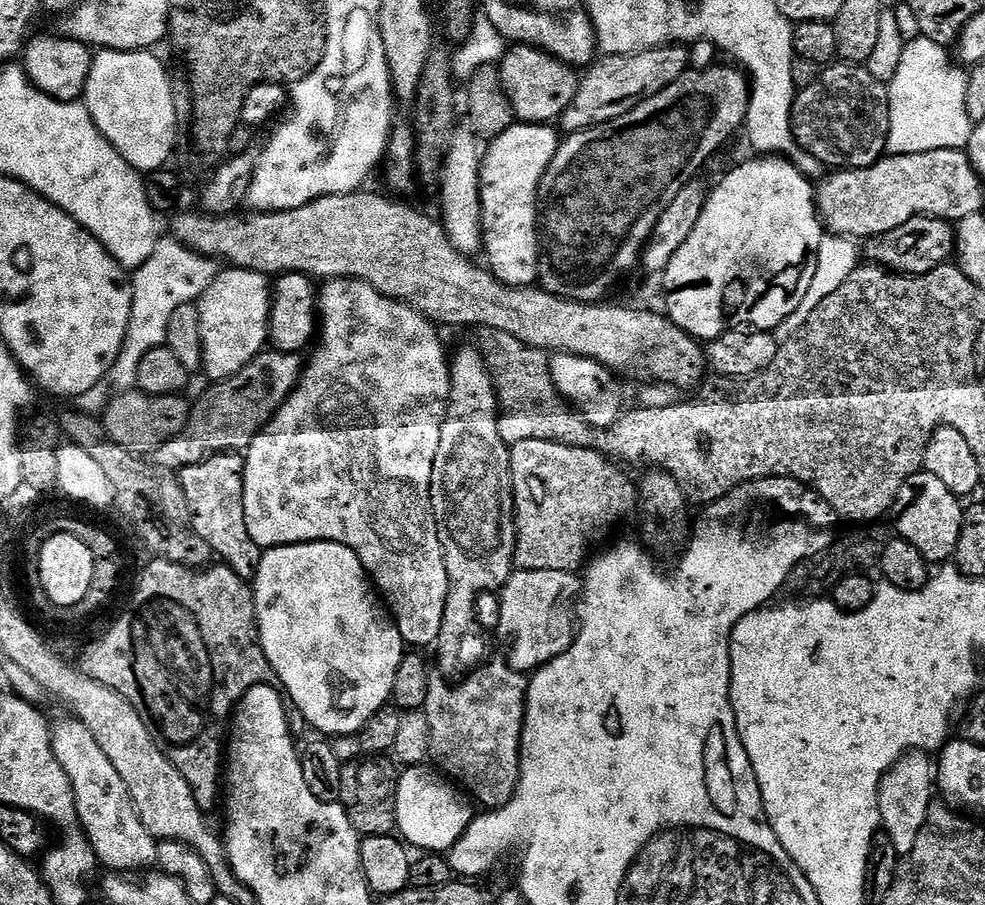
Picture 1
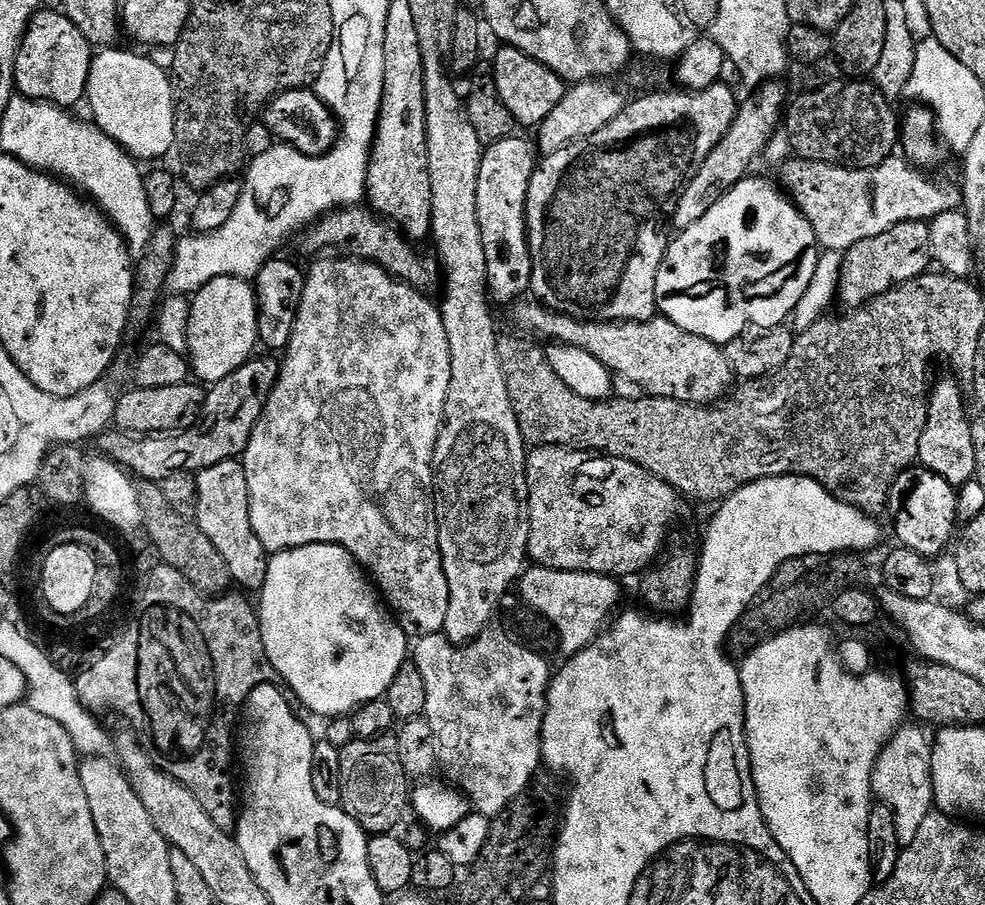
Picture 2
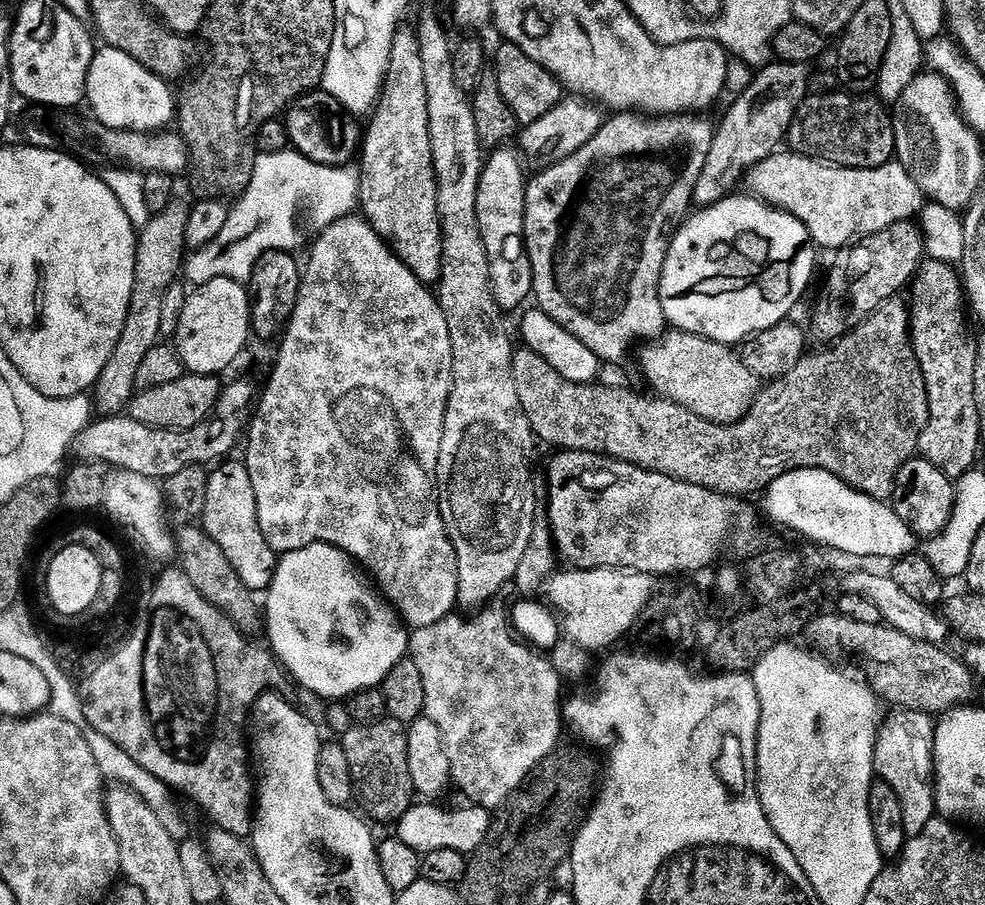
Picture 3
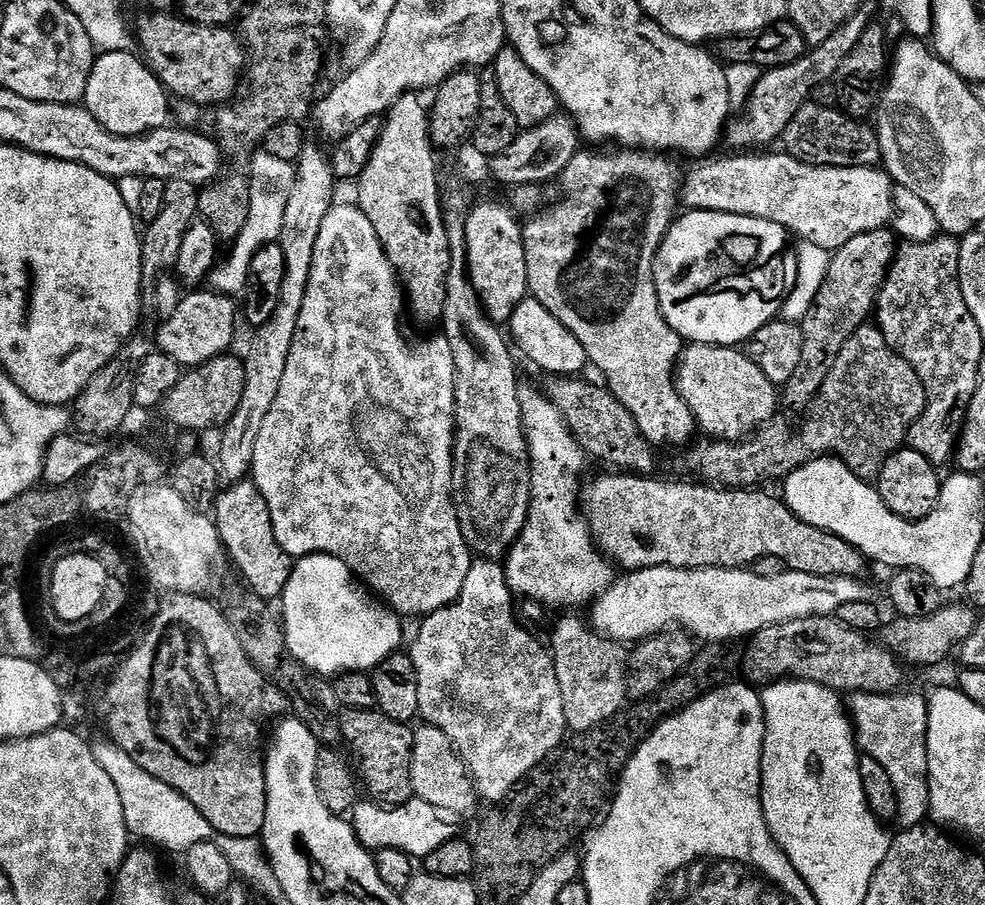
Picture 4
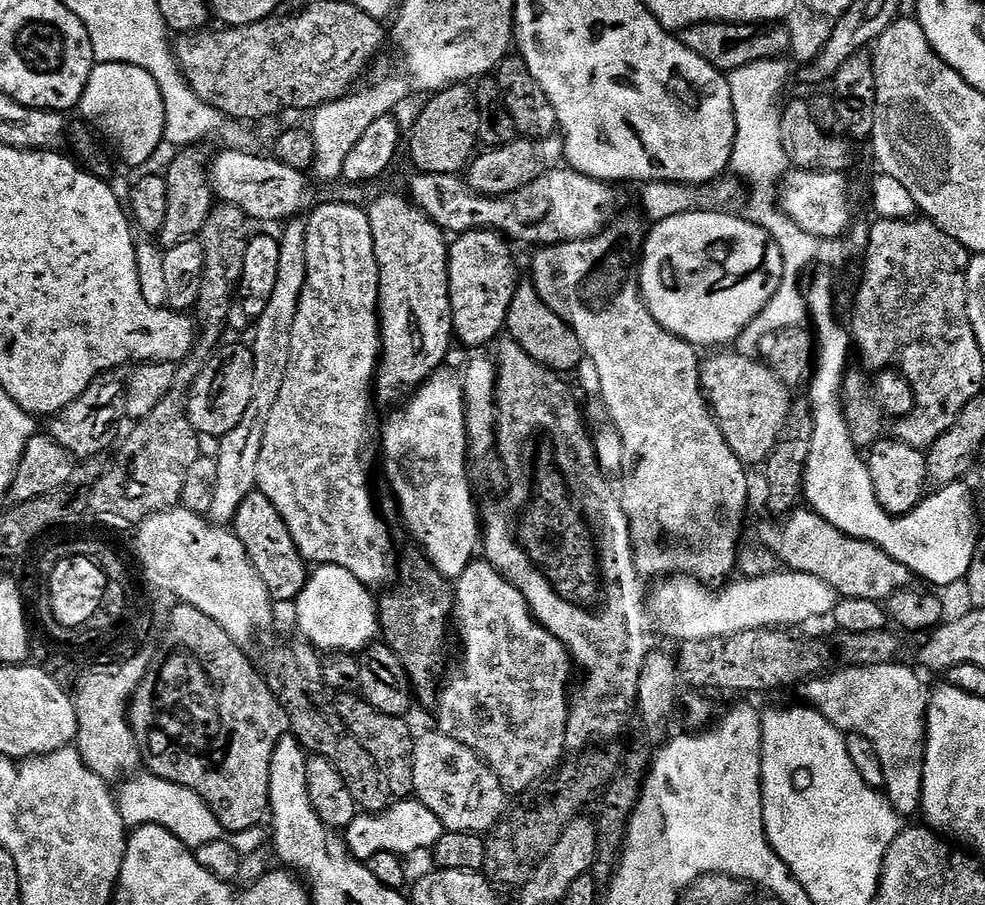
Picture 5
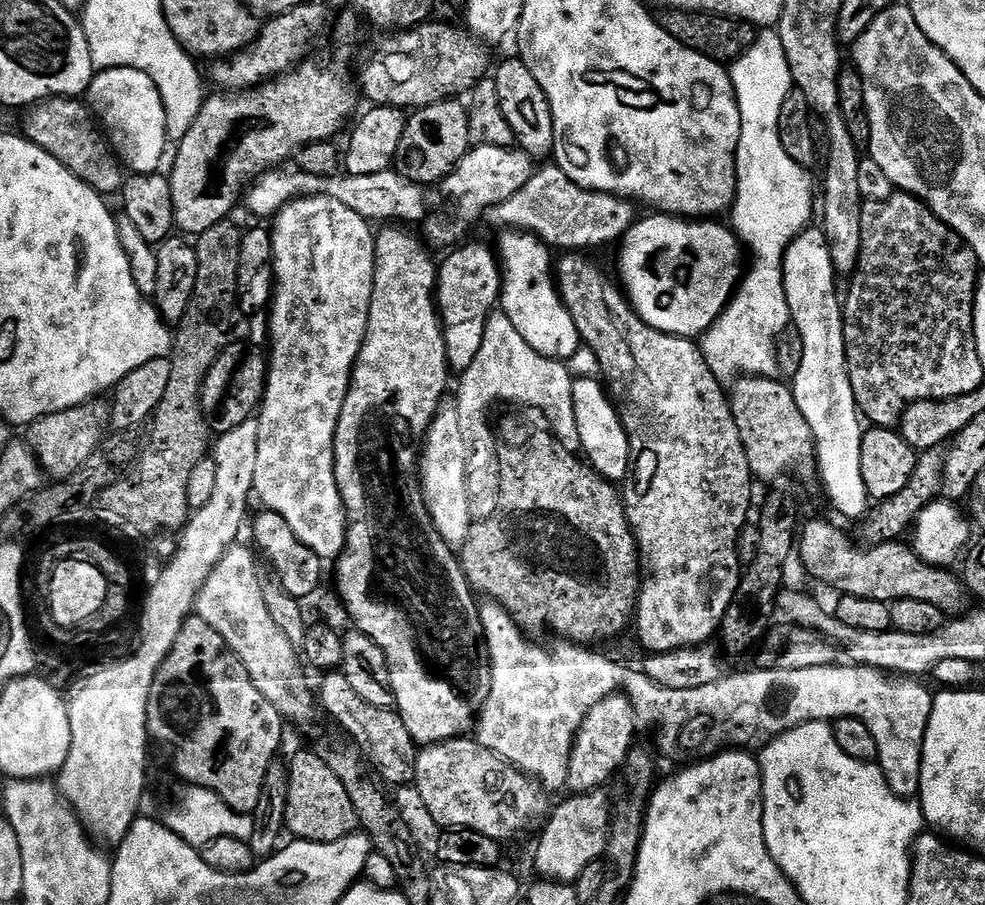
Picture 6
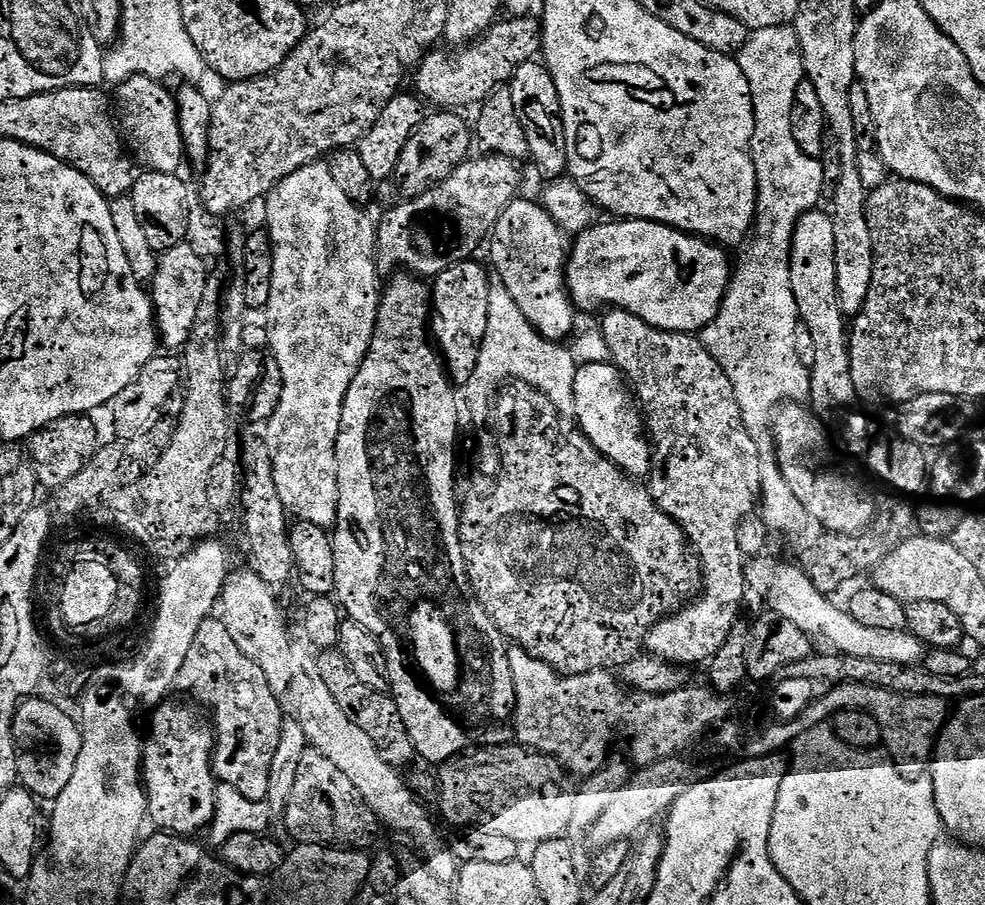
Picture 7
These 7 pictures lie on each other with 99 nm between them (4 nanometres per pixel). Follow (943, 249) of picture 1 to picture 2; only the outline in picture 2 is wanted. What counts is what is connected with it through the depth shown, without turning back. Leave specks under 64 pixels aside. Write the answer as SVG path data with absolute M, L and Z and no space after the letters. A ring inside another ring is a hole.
M911 220L910 222L902 222L874 238L866 238L862 242L858 242L853 248L849 248L847 252L843 253L844 261L840 270L840 288L838 291L839 303L844 303L845 309L848 310L861 308L863 304L869 304L874 297L886 294L900 284L925 275L934 264L931 256L930 232L929 225L925 221Z

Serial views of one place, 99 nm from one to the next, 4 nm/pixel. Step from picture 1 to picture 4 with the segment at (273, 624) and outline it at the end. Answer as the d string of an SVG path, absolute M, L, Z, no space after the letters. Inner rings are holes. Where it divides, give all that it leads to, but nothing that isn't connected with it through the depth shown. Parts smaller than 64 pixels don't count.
M301 556L293 563L290 582L286 582L286 590L284 591L282 599L279 601L278 612L282 617L282 627L289 654L300 663L304 669L307 669L309 673L315 674L317 677L335 678L337 676L343 676L345 672L371 673L372 669L377 668L378 665L388 656L392 655L392 653L401 651L403 645L400 644L404 640L404 628L400 625L400 623L402 623L401 617L393 612L387 604L377 599L341 560L333 556Z

